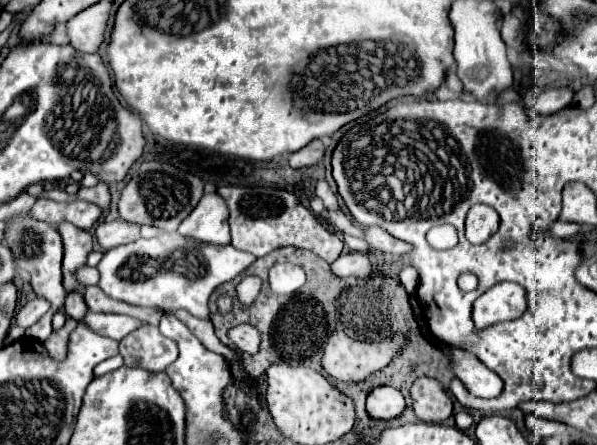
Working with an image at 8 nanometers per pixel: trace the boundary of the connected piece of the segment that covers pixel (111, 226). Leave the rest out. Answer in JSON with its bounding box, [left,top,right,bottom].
[93,221,139,251]

